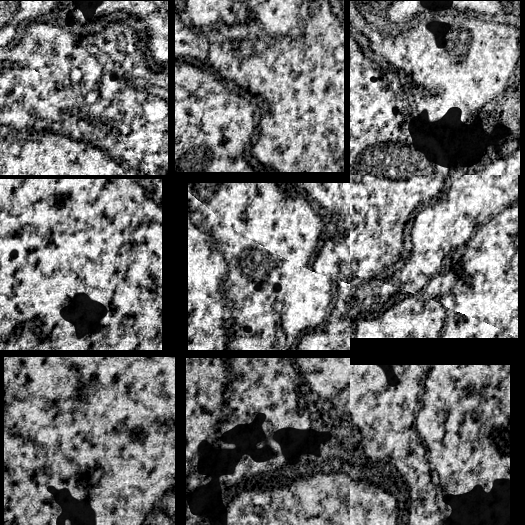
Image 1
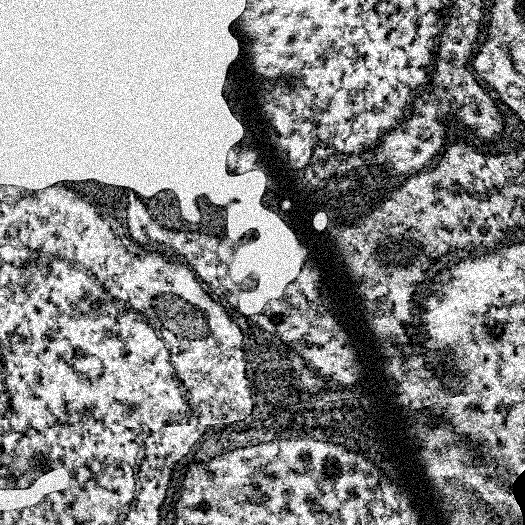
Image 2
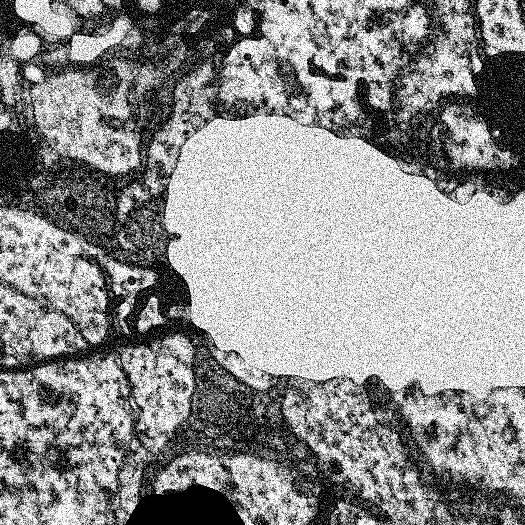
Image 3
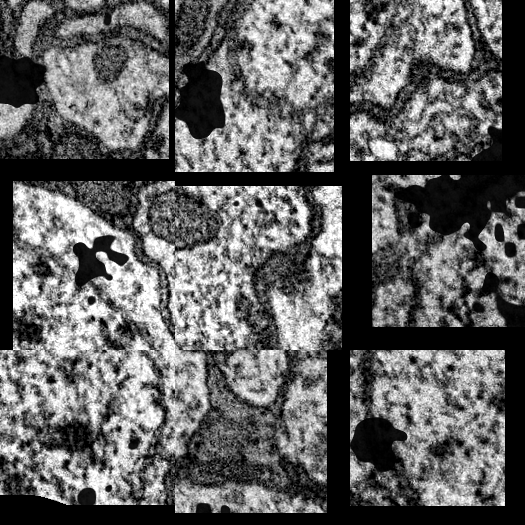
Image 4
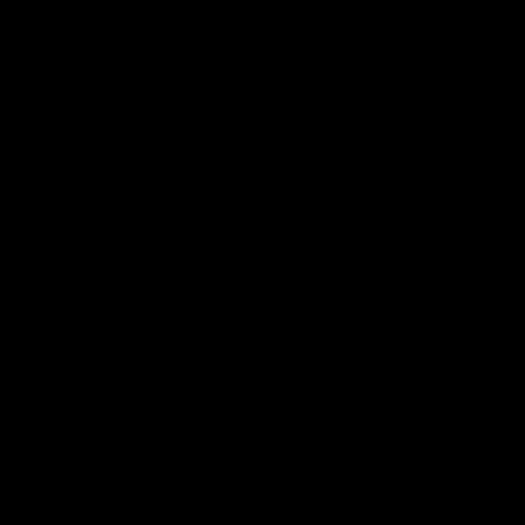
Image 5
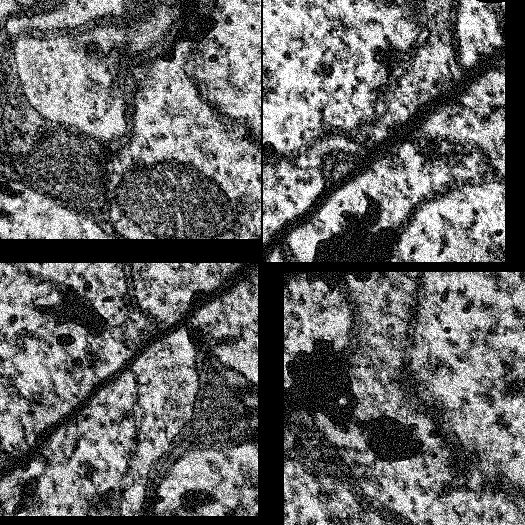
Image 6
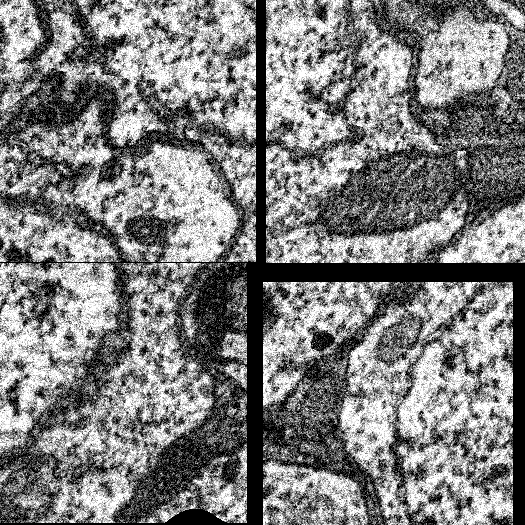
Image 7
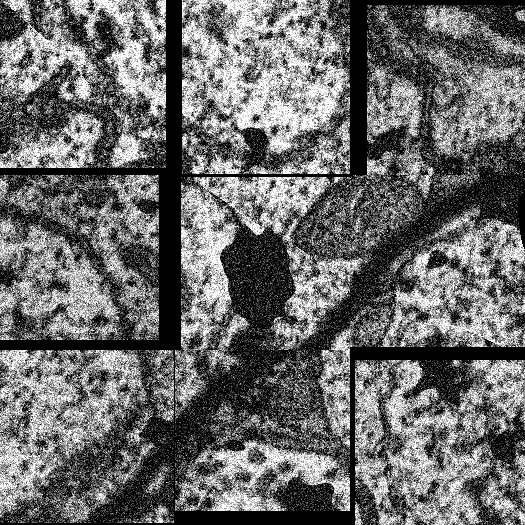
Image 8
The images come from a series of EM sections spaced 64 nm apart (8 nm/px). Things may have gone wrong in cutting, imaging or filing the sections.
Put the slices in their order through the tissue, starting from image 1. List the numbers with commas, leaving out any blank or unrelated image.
1, 4, 3, 6, 8, 7, 2

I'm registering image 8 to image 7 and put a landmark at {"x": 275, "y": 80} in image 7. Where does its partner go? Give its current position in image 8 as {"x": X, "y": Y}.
{"x": 276, "y": 100}

